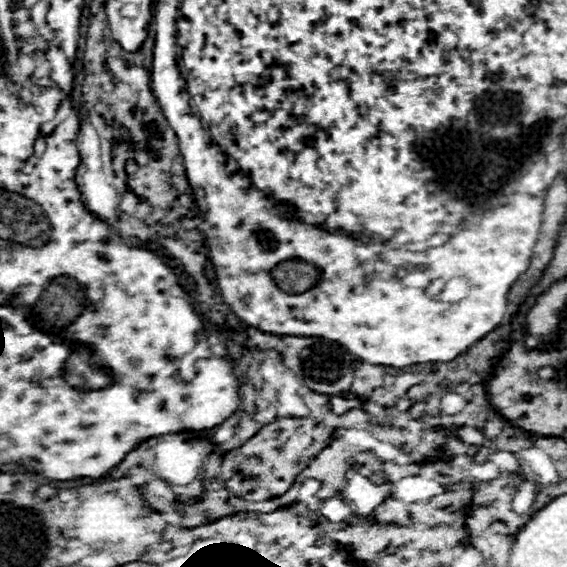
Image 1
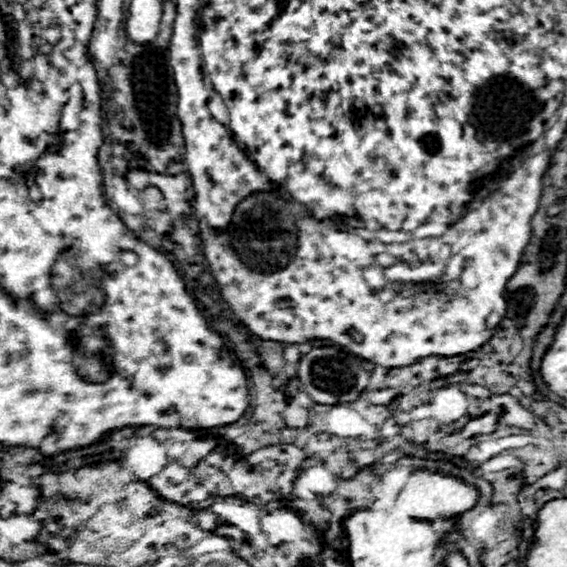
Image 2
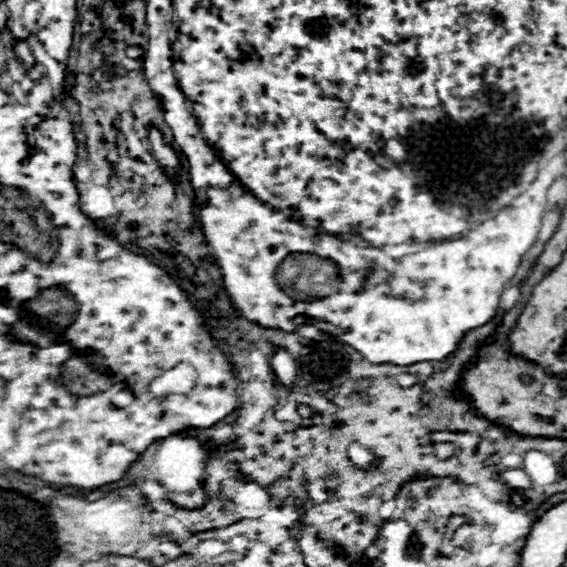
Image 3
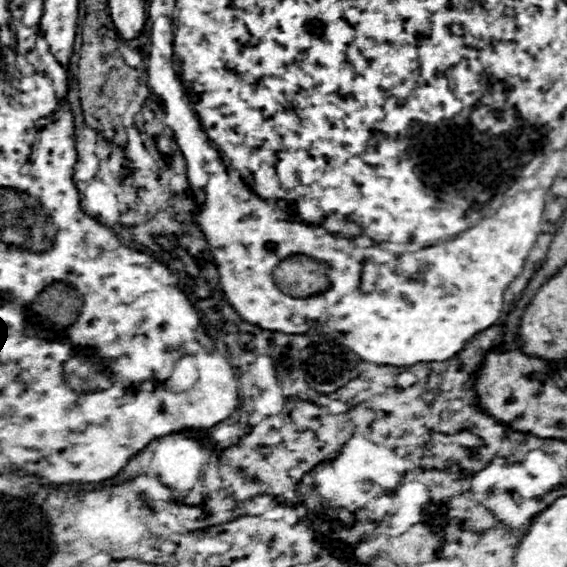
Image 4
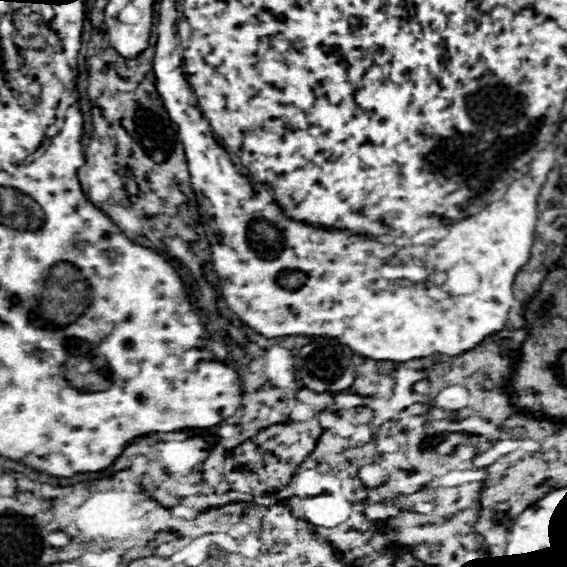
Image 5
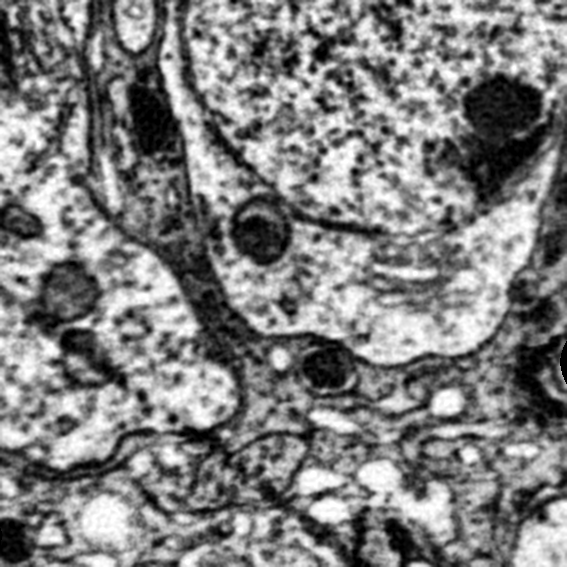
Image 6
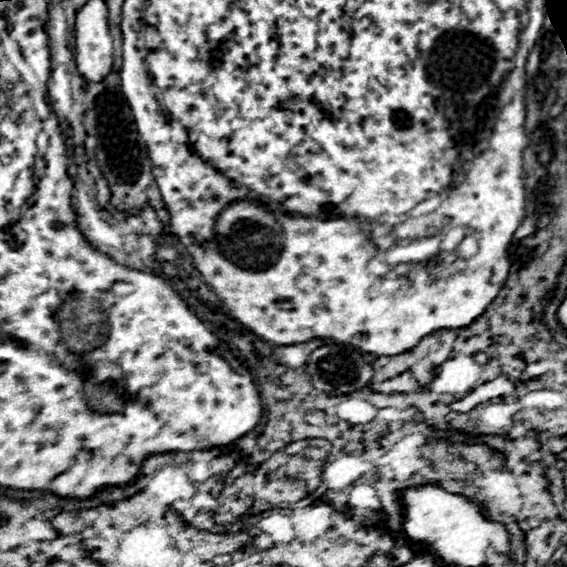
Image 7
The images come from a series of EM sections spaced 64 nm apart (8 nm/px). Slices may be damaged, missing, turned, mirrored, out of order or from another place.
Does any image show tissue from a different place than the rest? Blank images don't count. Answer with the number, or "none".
none

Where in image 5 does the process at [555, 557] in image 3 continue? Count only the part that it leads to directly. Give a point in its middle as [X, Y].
[543, 540]

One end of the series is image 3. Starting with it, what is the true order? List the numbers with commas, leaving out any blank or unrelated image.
3, 4, 1, 5, 6, 7, 2

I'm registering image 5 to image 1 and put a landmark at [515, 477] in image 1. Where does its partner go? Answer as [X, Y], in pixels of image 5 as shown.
[514, 470]

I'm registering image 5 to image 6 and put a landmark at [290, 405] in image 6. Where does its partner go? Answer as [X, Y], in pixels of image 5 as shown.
[289, 403]

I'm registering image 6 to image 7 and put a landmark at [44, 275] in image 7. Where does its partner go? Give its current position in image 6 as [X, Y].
[48, 227]

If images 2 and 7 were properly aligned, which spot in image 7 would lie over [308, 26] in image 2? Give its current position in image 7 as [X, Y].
[259, 39]

